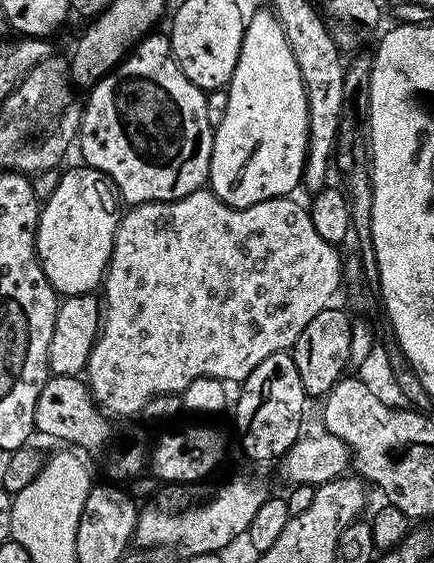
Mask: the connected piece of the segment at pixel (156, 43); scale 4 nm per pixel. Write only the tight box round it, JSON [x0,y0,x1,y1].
[78,33,214,205]

